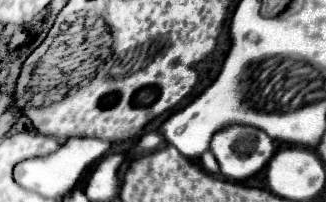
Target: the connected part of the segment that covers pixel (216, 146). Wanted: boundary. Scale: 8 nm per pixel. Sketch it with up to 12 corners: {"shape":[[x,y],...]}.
{"shape":[[235,125],[213,137],[221,175],[241,183],[267,165],[275,143]]}

